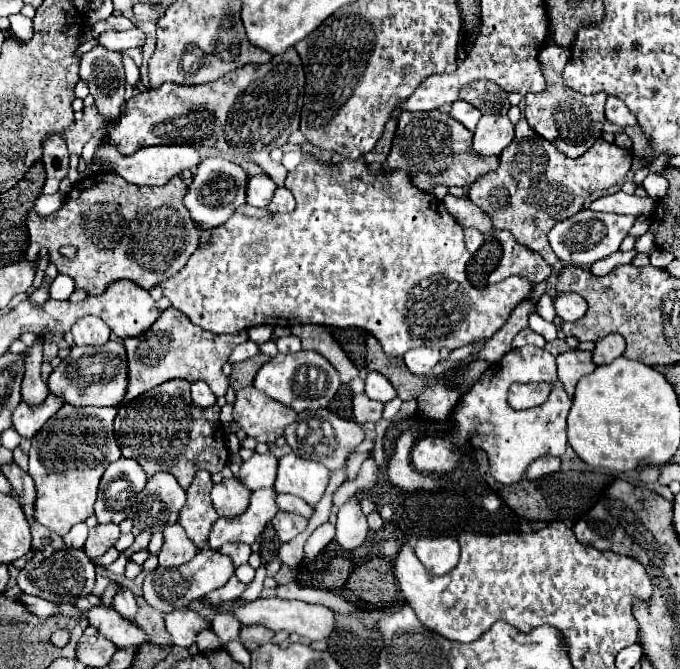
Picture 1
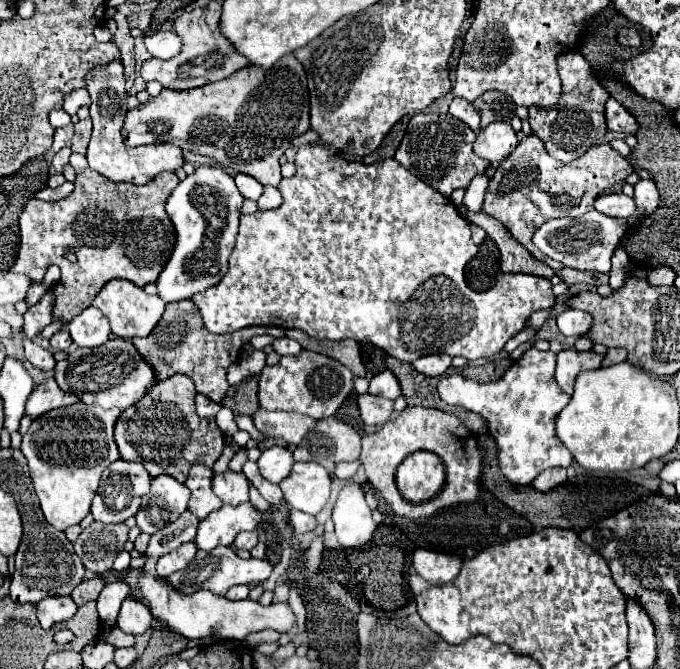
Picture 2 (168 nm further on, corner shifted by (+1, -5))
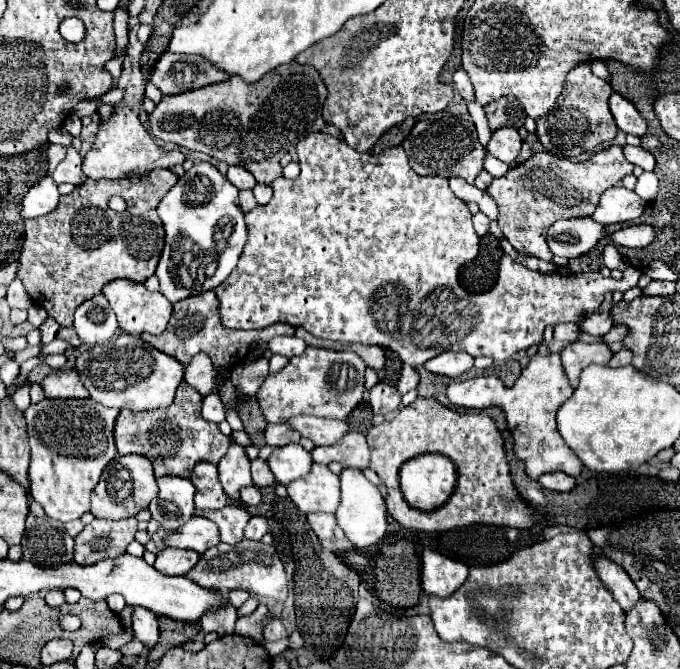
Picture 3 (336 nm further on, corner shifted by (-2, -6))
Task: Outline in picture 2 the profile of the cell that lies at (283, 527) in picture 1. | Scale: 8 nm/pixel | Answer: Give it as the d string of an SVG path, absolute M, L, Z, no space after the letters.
M289 509L289 521L287 521L289 525L291 525L291 529L293 529L293 533L309 533L309 531L313 531L315 529L315 517L311 517L311 515L305 515L305 513L301 513L301 511L297 511L297 509Z

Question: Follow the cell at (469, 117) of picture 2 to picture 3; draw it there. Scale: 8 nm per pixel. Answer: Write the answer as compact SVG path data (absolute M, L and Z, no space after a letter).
M458 66L452 80L454 80L454 88L460 92L460 96L466 102L470 102L474 98L474 88L472 88L472 82L470 82L470 78L468 78L468 74L466 74L466 70L462 66Z

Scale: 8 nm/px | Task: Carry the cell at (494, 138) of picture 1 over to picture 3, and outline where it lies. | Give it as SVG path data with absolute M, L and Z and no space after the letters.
M504 126L504 130L496 130L492 134L492 140L488 142L488 152L496 156L498 160L512 164L522 148L522 138L516 128Z

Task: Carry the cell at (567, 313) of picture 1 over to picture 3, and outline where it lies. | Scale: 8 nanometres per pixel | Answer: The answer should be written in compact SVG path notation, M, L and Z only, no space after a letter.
M596 312L596 314L592 314L592 318L588 318L588 322L580 324L582 332L588 332L598 338L602 338L612 326L614 326L614 322L612 322L610 312Z

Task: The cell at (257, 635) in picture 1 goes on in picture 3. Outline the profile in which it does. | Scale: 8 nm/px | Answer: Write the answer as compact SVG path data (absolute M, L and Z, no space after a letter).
M278 618L270 620L270 622L264 626L264 638L266 638L266 640L280 640L280 638L286 638L286 628L284 628L282 620L278 620Z

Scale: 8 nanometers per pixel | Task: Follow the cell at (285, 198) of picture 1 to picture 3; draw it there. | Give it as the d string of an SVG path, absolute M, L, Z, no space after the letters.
M256 184L252 188L252 192L254 192L254 198L256 198L258 204L266 204L272 198L272 188L266 186L266 184Z

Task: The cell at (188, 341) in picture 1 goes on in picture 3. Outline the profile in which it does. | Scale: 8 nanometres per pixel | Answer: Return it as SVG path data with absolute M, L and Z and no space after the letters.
M208 290L204 294L196 294L192 298L180 300L174 304L174 314L168 322L168 328L160 334L160 336L152 336L152 334L144 334L144 342L150 342L152 346L156 346L158 350L172 354L176 360L180 360L184 366L192 360L192 356L196 352L206 352L212 362L216 362L216 366L236 366L240 362L244 362L248 350L252 344L258 342L268 342L274 336L280 334L294 334L294 328L290 324L272 324L264 330L256 330L256 332L238 332L238 330L228 330L222 326L220 322L220 314L218 314L218 298L214 290Z

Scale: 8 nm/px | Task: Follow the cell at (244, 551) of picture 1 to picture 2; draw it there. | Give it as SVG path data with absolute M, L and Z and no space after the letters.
M257 531L255 533L239 533L235 539L235 547L237 549L245 549L251 551L257 545Z

